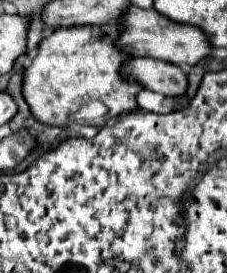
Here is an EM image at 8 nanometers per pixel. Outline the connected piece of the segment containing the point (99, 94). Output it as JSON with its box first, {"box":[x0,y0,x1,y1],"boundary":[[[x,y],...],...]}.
{"box":[22,24,142,126],"boundary":[[[114,24],[56,28],[50,36],[42,38],[38,54],[32,58],[22,80],[22,96],[30,106],[32,116],[42,124],[68,126],[72,122],[72,112],[88,100],[106,104],[110,118],[136,110],[136,94],[142,86],[120,78],[120,66],[130,56],[114,48],[116,38],[118,28]]]}

